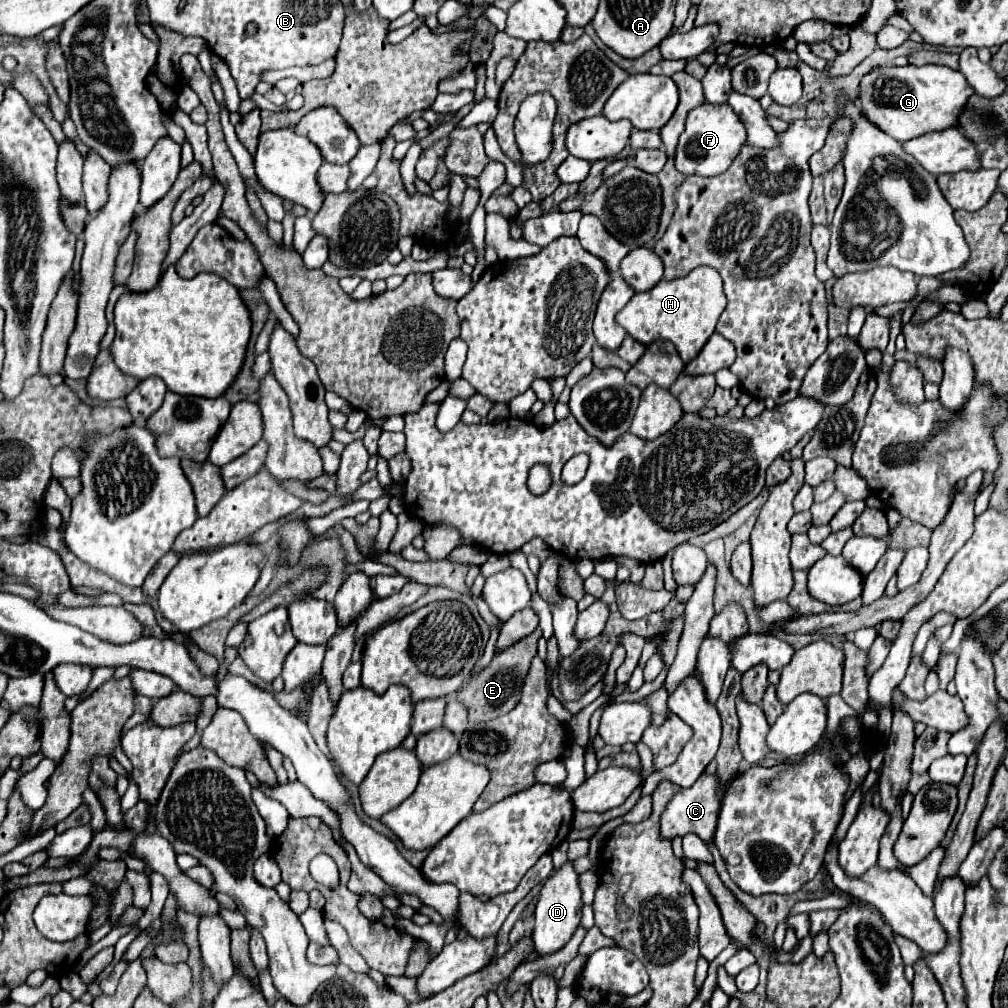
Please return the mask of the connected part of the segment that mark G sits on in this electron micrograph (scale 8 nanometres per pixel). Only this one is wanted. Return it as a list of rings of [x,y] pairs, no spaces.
[[[943,65],[883,67],[863,77],[859,107],[881,131],[891,135],[899,143],[905,143],[931,131],[957,127],[959,115],[971,95],[973,89],[963,73]]]

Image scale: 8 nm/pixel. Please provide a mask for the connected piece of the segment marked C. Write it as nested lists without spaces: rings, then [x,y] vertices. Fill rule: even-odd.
[[[703,773],[689,789],[677,791],[671,797],[671,801],[667,803],[667,807],[663,809],[663,813],[659,817],[661,839],[673,841],[675,837],[685,837],[687,833],[695,833],[697,837],[703,839],[705,845],[709,845],[713,841],[715,829],[717,829],[717,819],[719,819],[721,805],[723,805],[723,785],[719,783],[719,777]]]

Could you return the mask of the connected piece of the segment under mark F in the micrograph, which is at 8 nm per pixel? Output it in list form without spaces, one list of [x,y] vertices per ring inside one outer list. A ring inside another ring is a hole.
[[[705,103],[689,111],[687,115],[685,131],[681,133],[675,149],[675,169],[683,175],[701,175],[701,177],[721,175],[731,167],[733,159],[737,157],[745,141],[747,141],[747,129],[727,103],[725,105]]]

